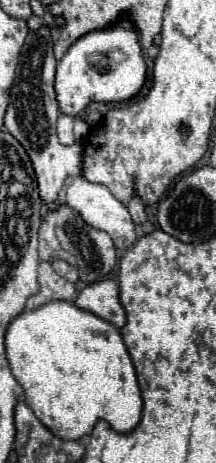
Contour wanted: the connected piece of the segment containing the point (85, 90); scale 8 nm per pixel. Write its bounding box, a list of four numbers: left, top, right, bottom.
[56,18,146,116]

